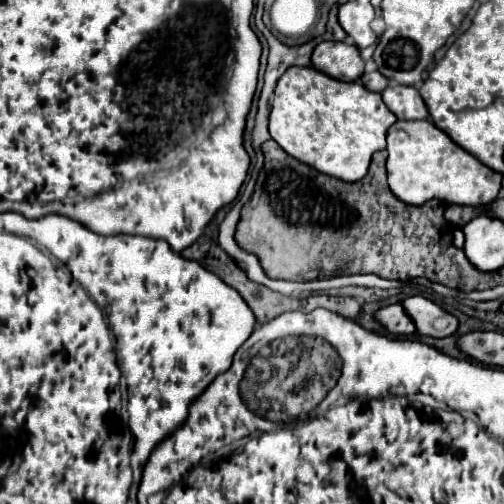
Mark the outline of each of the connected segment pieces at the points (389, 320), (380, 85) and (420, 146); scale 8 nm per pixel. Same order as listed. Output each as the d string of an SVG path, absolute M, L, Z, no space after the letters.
M388 305L384 309L378 309L376 319L392 333L392 335L404 335L410 337L416 333L416 327L410 319L410 315L404 311L404 307L398 305Z
M372 71L372 73L364 73L360 77L362 85L370 91L376 91L376 93L382 93L386 87L388 87L388 79L380 73L380 71Z
M396 121L388 129L388 185L408 205L440 199L456 205L488 205L498 197L502 175L456 145L430 121Z

